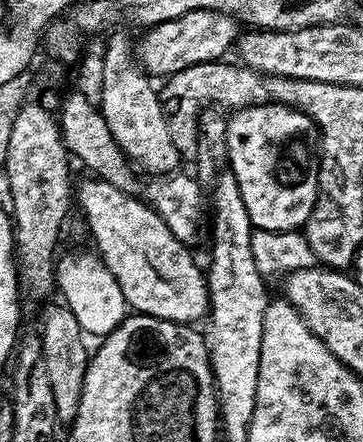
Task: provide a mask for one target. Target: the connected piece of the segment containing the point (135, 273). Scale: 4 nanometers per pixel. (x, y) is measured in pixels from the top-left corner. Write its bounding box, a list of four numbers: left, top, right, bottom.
[77,176,208,324]

